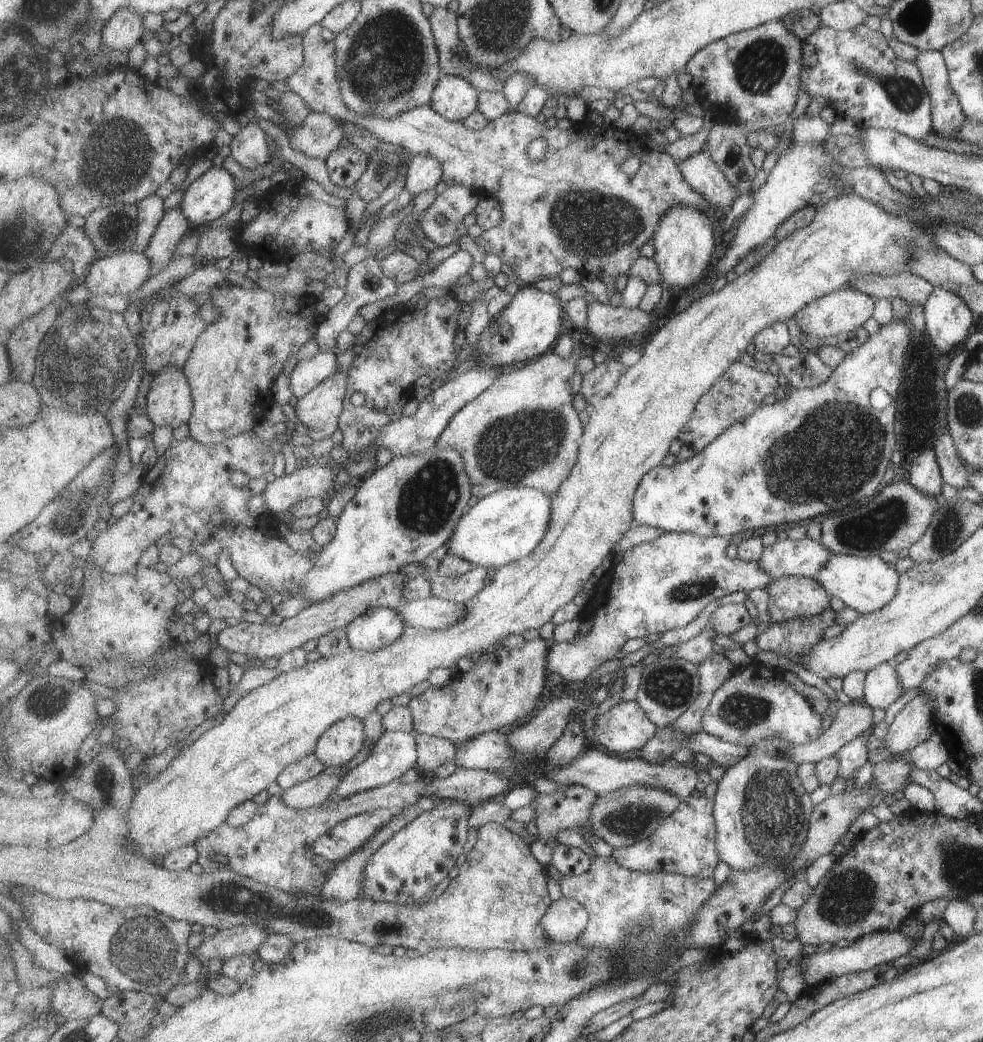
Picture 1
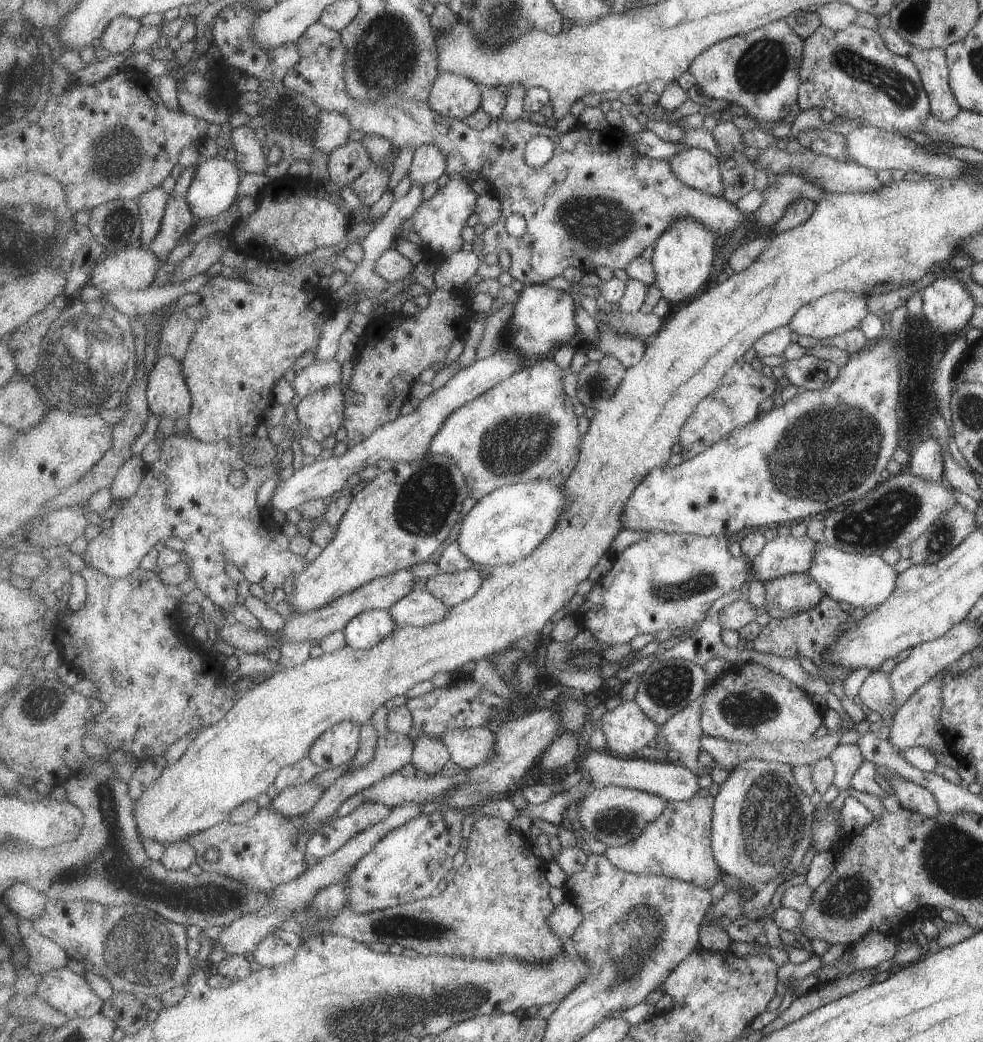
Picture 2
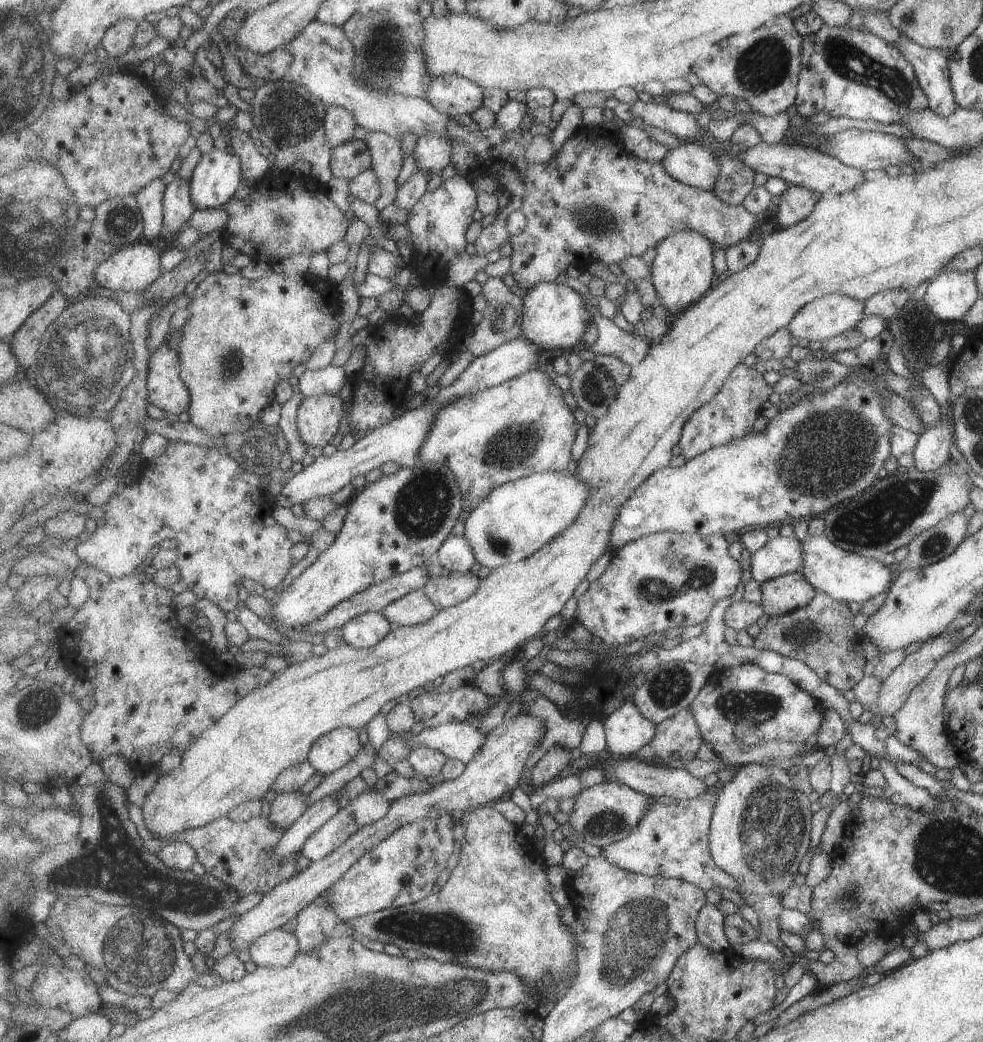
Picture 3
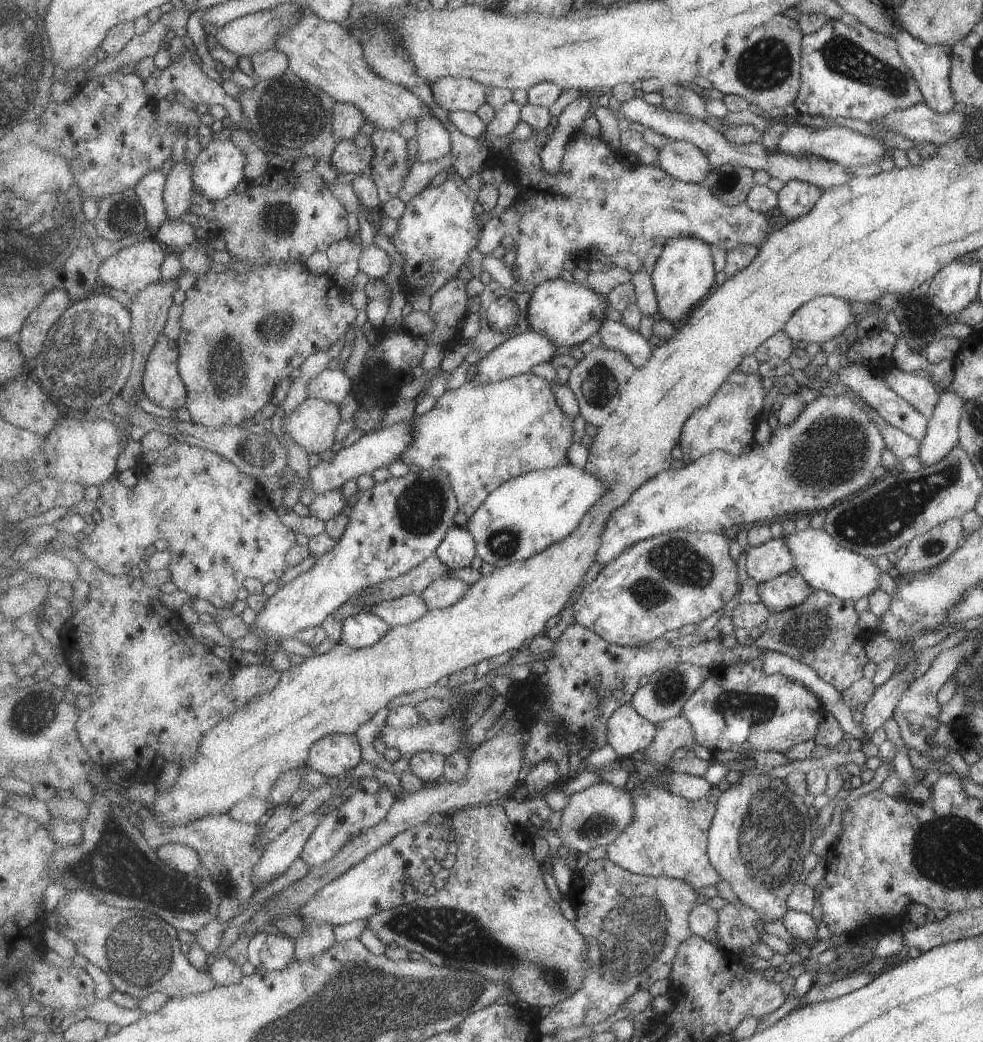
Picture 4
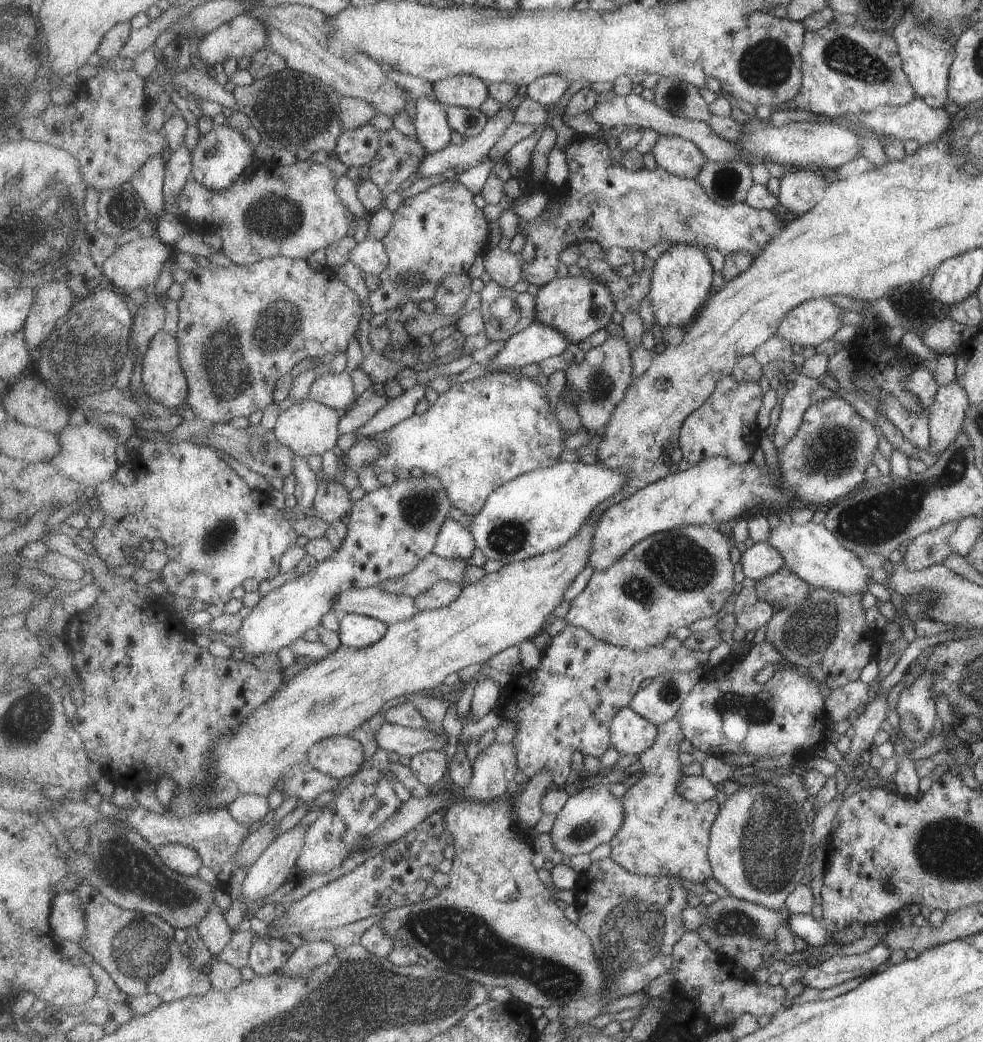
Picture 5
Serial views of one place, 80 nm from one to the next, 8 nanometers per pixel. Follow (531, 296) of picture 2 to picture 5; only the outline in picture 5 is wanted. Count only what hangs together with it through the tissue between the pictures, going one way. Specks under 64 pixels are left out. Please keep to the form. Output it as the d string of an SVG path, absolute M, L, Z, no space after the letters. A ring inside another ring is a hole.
M558 276L546 285L533 290L536 298L536 320L556 328L573 344L587 341L597 330L607 328L615 314L616 304L611 291L611 284L589 280L585 276Z

